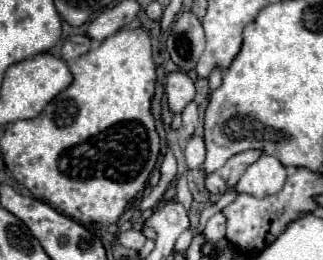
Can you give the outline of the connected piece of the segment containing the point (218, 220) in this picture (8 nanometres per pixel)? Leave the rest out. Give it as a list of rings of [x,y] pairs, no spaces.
[[[217,212],[205,226],[203,230],[205,238],[211,242],[211,244],[217,244],[221,238],[225,238],[225,214],[223,212]]]

